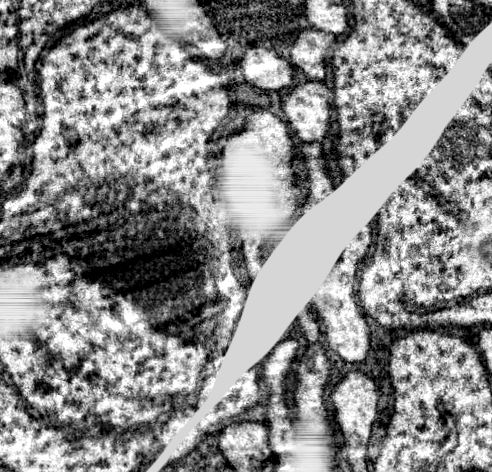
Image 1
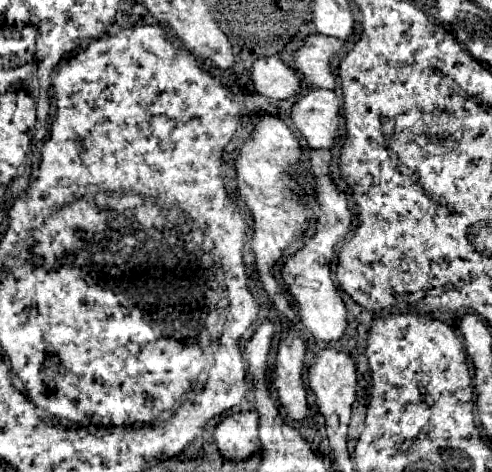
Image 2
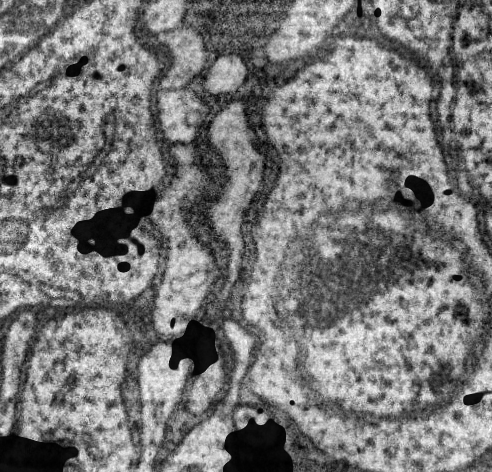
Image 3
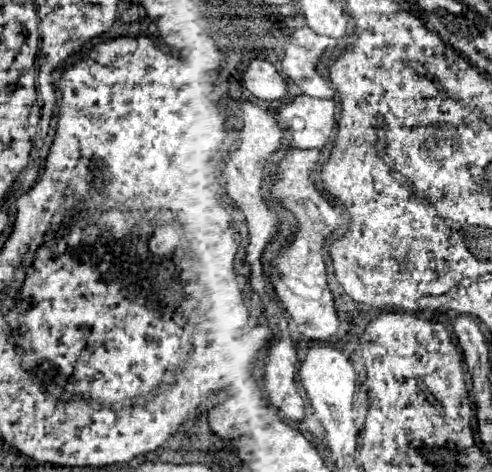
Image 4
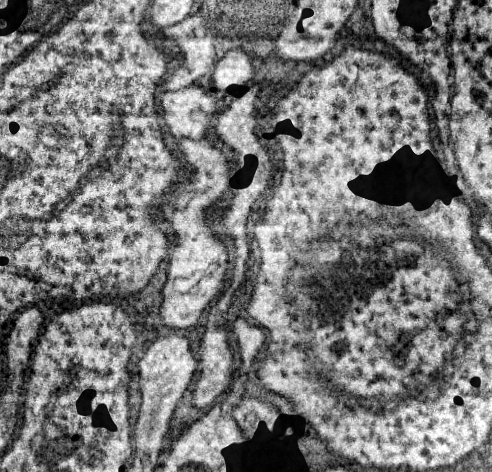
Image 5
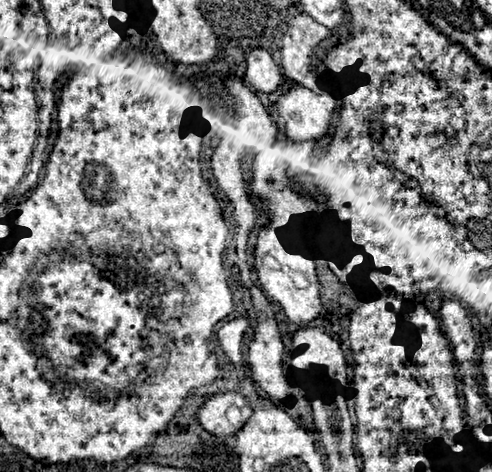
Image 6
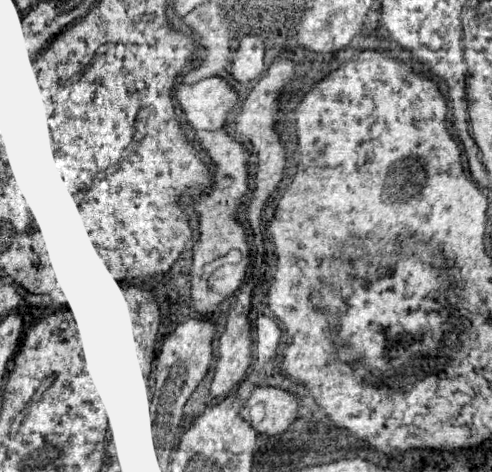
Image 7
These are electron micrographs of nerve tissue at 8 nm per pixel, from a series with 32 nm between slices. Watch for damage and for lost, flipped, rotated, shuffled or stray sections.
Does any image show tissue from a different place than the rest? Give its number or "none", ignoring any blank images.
none

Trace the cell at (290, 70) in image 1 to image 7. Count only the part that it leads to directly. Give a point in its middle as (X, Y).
(249, 66)

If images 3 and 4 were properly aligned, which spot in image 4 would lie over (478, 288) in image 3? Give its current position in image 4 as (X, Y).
(11, 280)

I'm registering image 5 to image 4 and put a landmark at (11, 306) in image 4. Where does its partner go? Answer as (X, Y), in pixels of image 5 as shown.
(478, 314)

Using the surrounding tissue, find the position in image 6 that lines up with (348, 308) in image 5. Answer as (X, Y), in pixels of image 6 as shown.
(136, 305)

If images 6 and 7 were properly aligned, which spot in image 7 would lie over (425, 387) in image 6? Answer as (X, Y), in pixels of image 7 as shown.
(30, 404)

